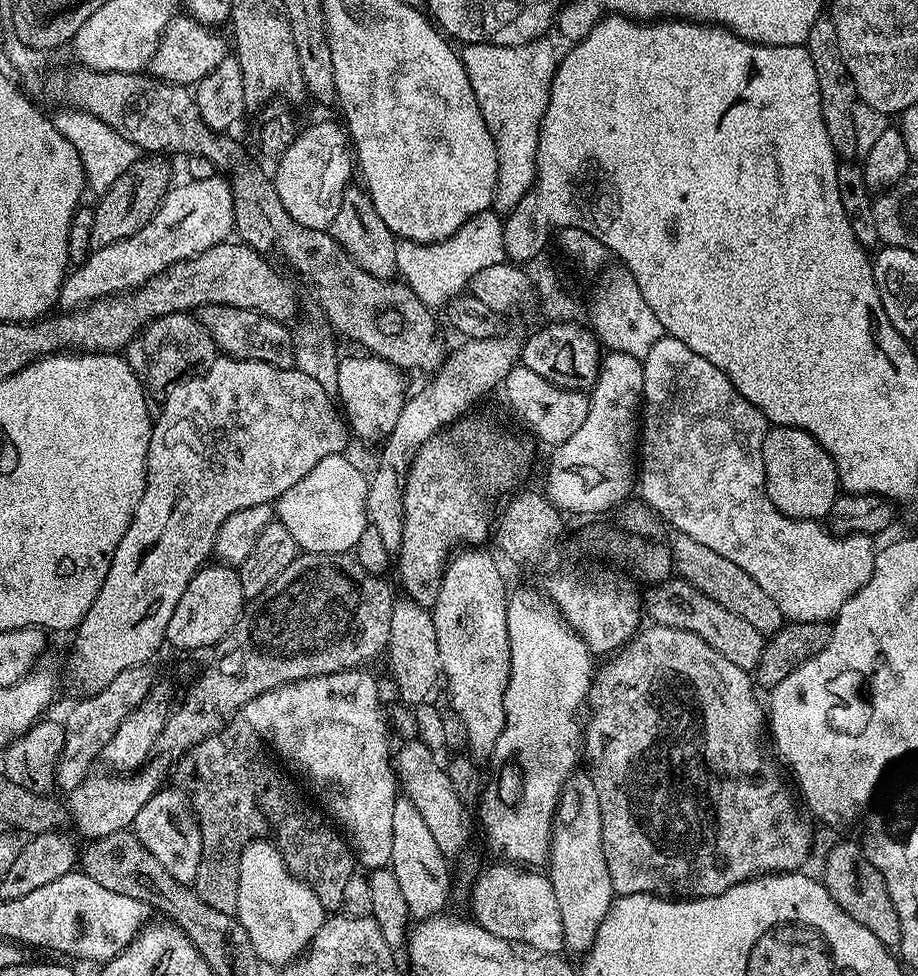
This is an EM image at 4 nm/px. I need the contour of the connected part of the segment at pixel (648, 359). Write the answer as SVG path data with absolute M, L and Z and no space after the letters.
M667 334L661 336L658 342L654 342L650 354L645 356L643 361L642 423L638 428L639 499L647 504L661 521L667 522L669 520L675 531L690 534L690 538L694 538L694 542L702 542L702 546L710 546L710 550L722 554L722 558L730 558L730 562L734 562L734 566L742 566L742 570L746 570L746 574L750 574L750 578L754 578L754 582L758 582L758 586L762 586L762 590L766 590L766 594L770 594L770 598L774 598L774 602L778 602L778 606L789 621L814 622L815 620L823 620L828 622L843 612L848 599L858 590L862 590L862 586L866 586L870 574L876 571L878 548L872 545L873 537L867 532L854 532L851 536L838 536L829 531L823 523L787 517L771 504L764 489L762 454L763 438L770 427L769 421L765 420L763 414L732 385L730 378L726 378L726 374L722 374L722 370L718 370L718 366L714 366L706 358L702 358L702 354L694 354L694 350L690 350L690 346L678 342Z

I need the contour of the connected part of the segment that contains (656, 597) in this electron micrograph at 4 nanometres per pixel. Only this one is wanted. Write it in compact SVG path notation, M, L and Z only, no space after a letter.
M665 578L652 586L648 592L646 616L647 619L649 616L652 624L698 634L706 643L714 646L714 650L718 650L722 658L730 658L730 662L734 662L734 666L738 666L744 672L751 673L755 670L758 666L758 658L762 658L766 637L758 630L754 630L754 626L750 626L746 618L738 618L738 614L726 610L726 606L718 606L714 598L706 598L702 590L693 588L687 580Z

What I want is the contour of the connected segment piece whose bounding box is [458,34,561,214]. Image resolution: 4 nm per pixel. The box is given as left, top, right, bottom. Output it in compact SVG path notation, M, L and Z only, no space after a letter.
M545 34L528 44L519 44L513 48L503 48L497 44L464 46L458 52L470 78L474 98L478 98L486 130L490 130L490 138L494 138L494 150L498 154L494 208L500 214L511 210L530 191L536 180L540 123L561 57L550 37Z

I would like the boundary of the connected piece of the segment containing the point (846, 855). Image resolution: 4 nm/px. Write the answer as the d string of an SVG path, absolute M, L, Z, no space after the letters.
M844 840L829 850L824 860L822 882L830 898L834 898L834 902L838 902L838 906L842 906L842 910L846 910L846 914L858 922L858 926L866 926L866 930L870 930L870 934L874 934L874 938L878 938L878 942L889 950L899 949L902 922L898 920L898 910L890 900L890 890L886 888L882 874L878 874L874 862L866 858L863 847L857 841L855 844L852 840Z

